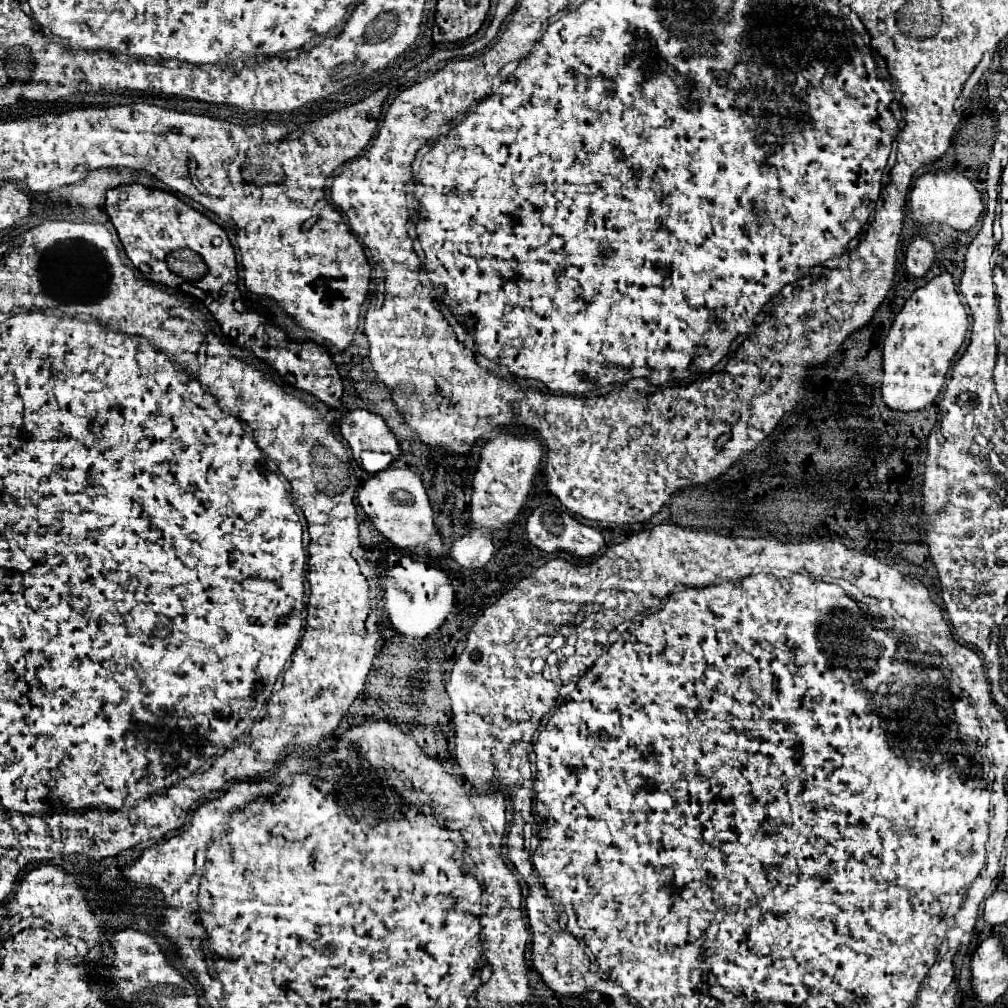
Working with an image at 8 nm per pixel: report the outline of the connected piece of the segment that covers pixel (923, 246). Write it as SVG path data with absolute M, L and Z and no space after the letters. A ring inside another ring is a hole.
M924 236L912 238L912 242L908 244L908 250L906 250L906 266L908 266L910 274L916 278L922 278L930 270L932 262L934 262L932 242Z

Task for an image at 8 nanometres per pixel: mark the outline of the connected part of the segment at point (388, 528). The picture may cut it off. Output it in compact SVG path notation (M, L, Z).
M386 468L378 474L374 474L358 492L358 504L370 518L370 522L376 526L380 534L384 534L392 544L400 548L410 546L426 546L430 558L440 558L446 551L446 545L442 541L440 532L434 526L432 506L426 494L426 488L422 488L422 480L418 474L406 468Z

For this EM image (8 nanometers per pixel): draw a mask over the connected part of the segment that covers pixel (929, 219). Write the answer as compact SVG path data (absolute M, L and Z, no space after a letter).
M938 168L934 172L926 172L926 174L918 176L910 190L910 198L908 198L906 206L908 206L910 218L918 224L940 222L940 224L948 224L956 230L970 230L978 222L978 216L984 210L980 192L972 186L972 182L964 174L960 174L952 168L946 168L946 170Z

